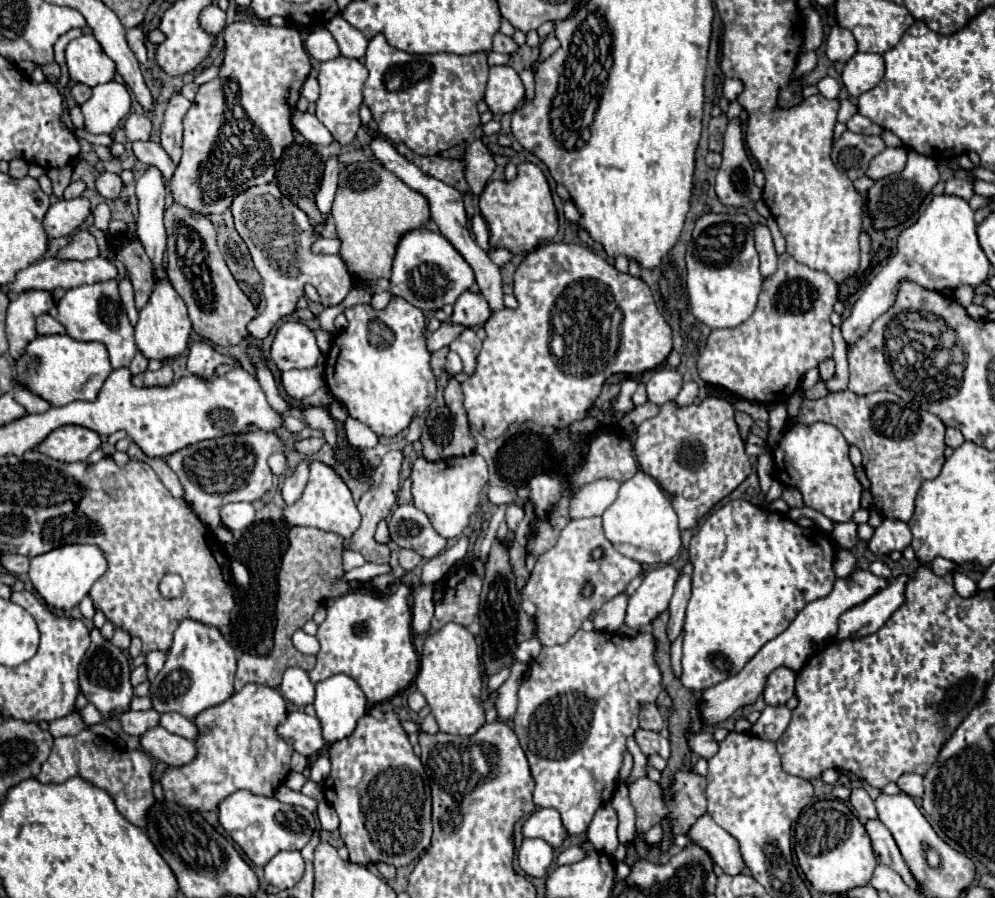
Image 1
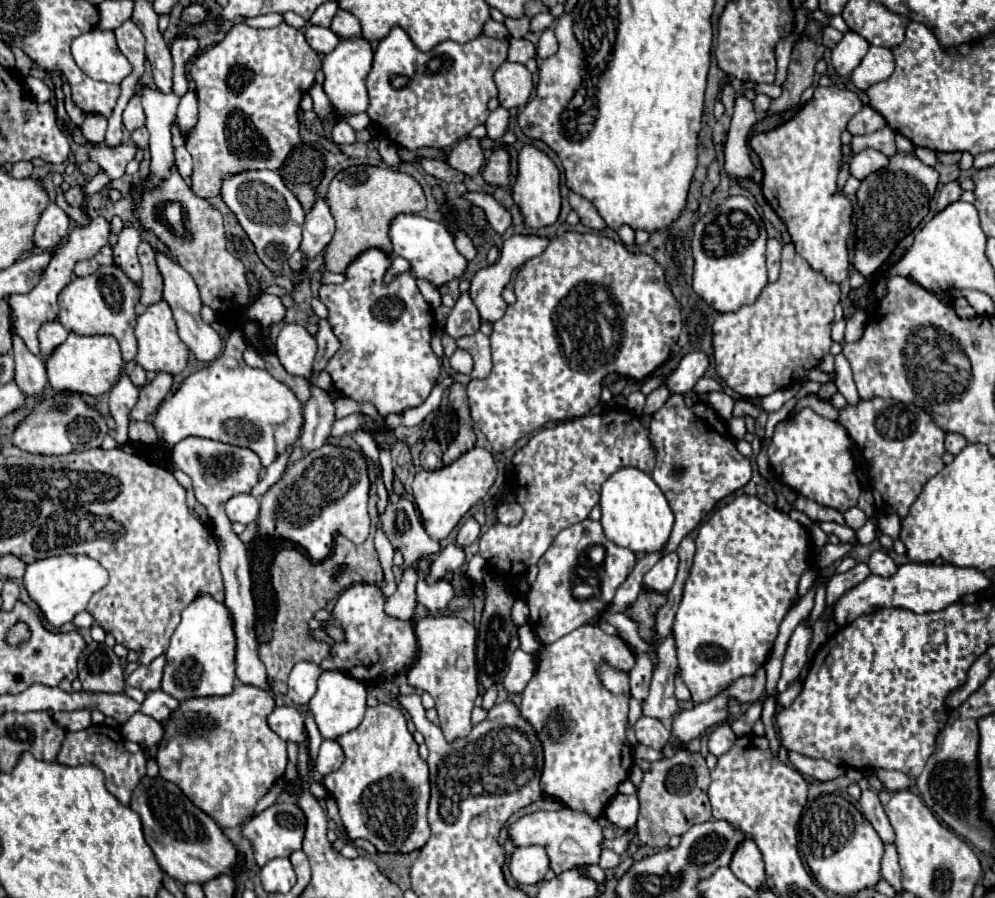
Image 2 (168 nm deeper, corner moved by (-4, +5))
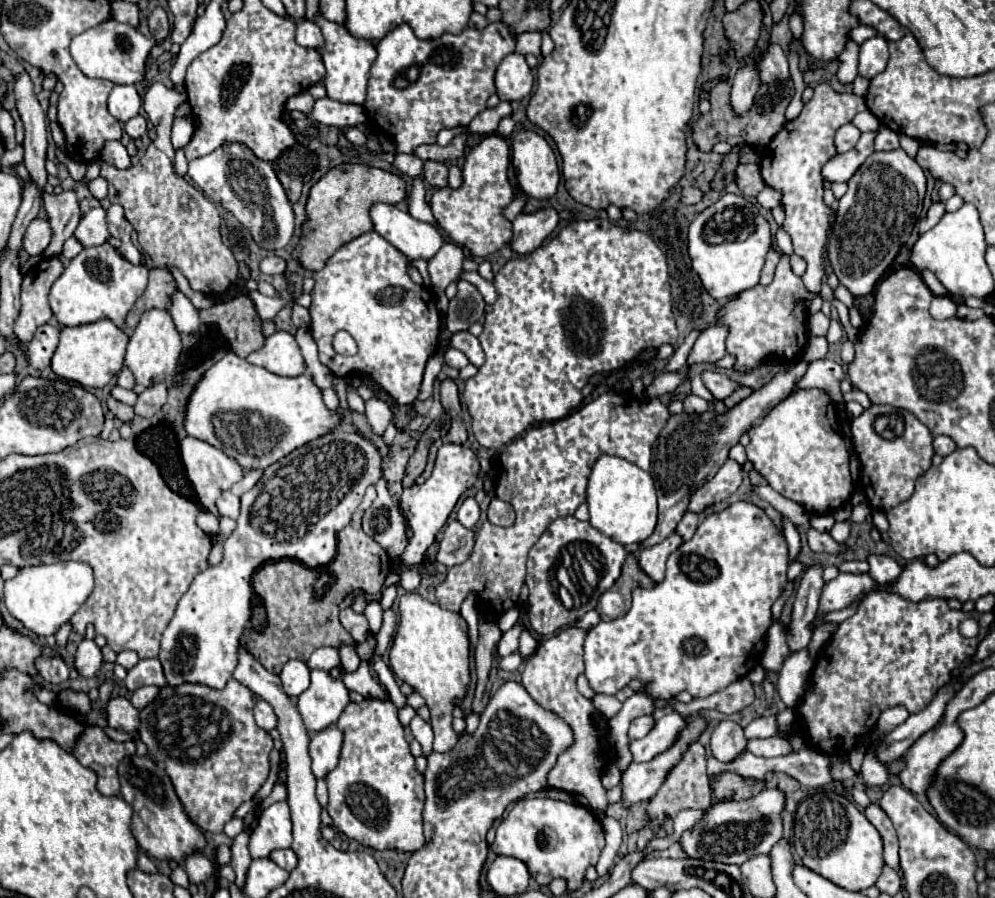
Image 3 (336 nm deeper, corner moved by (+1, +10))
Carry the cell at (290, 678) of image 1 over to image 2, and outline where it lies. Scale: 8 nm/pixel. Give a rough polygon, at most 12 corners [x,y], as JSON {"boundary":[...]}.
{"boundary":[[301,661],[291,669],[287,695],[295,705],[311,701],[319,665]]}

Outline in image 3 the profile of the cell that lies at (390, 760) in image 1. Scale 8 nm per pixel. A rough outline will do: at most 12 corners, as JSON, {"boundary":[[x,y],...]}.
{"boundary":[[390,700],[348,704],[334,828],[424,846],[424,776]]}

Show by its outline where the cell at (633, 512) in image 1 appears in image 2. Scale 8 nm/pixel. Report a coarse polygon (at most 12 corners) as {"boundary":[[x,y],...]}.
{"boundary":[[651,475],[601,489],[601,525],[635,553],[661,551],[675,515]]}

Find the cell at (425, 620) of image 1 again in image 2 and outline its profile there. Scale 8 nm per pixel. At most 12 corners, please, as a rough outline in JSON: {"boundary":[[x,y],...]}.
{"boundary":[[447,545],[435,557],[425,583],[435,583],[465,561],[465,551]]}

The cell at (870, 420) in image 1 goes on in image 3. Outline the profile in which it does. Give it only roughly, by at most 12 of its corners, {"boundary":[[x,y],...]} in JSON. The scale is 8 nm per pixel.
{"boundary":[[910,412],[852,420],[864,492],[888,512],[932,466],[932,434]]}

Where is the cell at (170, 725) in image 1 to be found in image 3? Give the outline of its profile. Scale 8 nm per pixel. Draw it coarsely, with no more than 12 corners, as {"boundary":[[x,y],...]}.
{"boundary":[[156,686],[134,690],[130,702],[142,710],[156,698]]}

